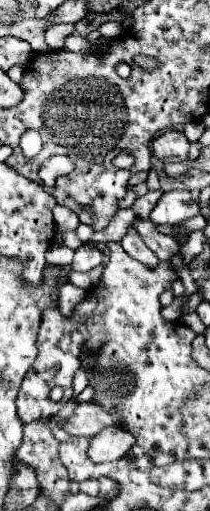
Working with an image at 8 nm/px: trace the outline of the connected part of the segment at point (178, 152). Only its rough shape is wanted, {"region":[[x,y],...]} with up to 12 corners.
{"region":[[166,131],[152,141],[152,155],[164,163],[188,159],[188,139]]}

